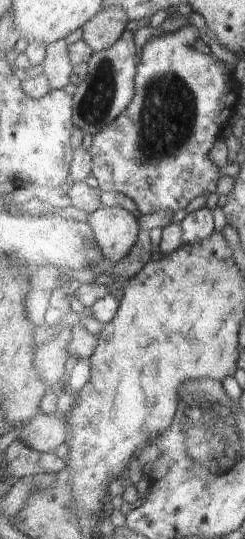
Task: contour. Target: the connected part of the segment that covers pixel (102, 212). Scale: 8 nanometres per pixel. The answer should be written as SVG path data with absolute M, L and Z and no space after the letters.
M122 206L100 207L88 222L97 234L108 265L122 262L139 243L140 218Z

